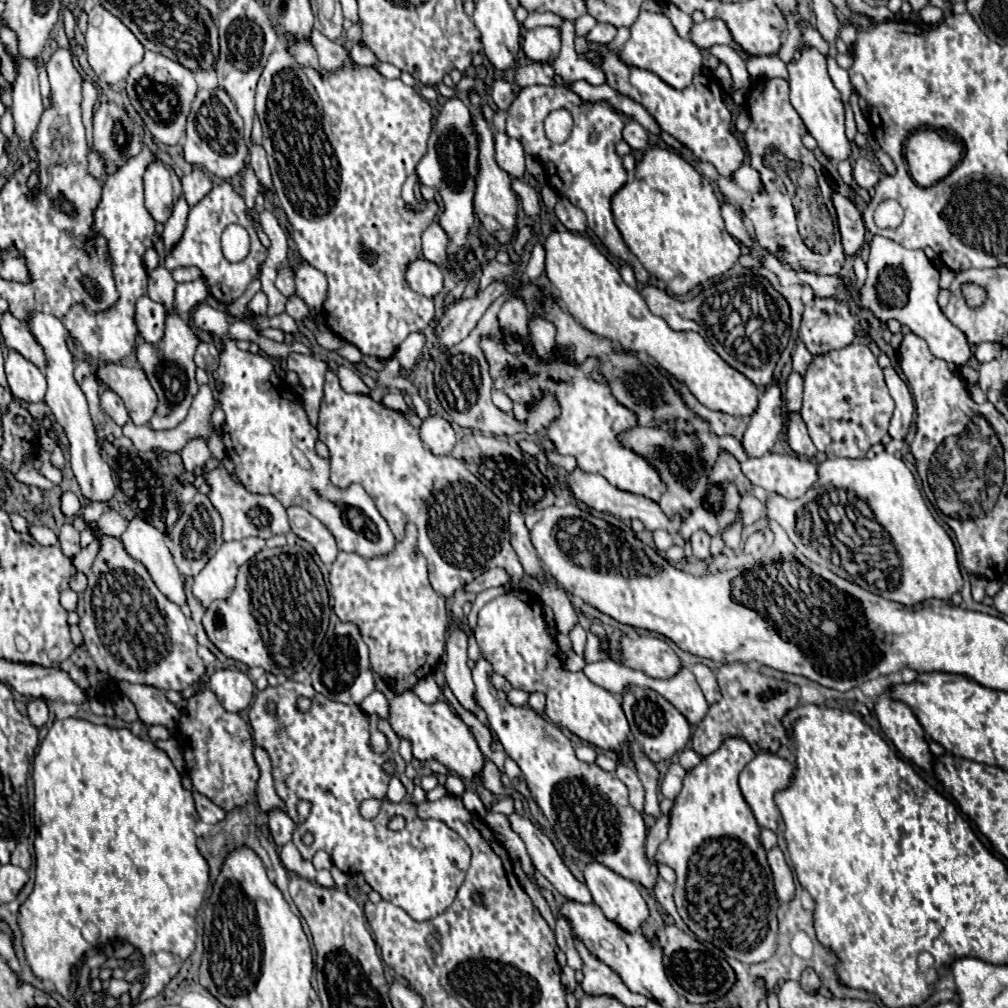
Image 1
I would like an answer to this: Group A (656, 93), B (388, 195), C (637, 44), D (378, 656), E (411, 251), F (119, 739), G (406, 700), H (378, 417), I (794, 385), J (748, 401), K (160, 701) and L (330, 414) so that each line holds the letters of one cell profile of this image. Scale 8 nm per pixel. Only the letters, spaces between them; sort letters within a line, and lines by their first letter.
A
B E
C
D
F
G
H L
I
J
K

